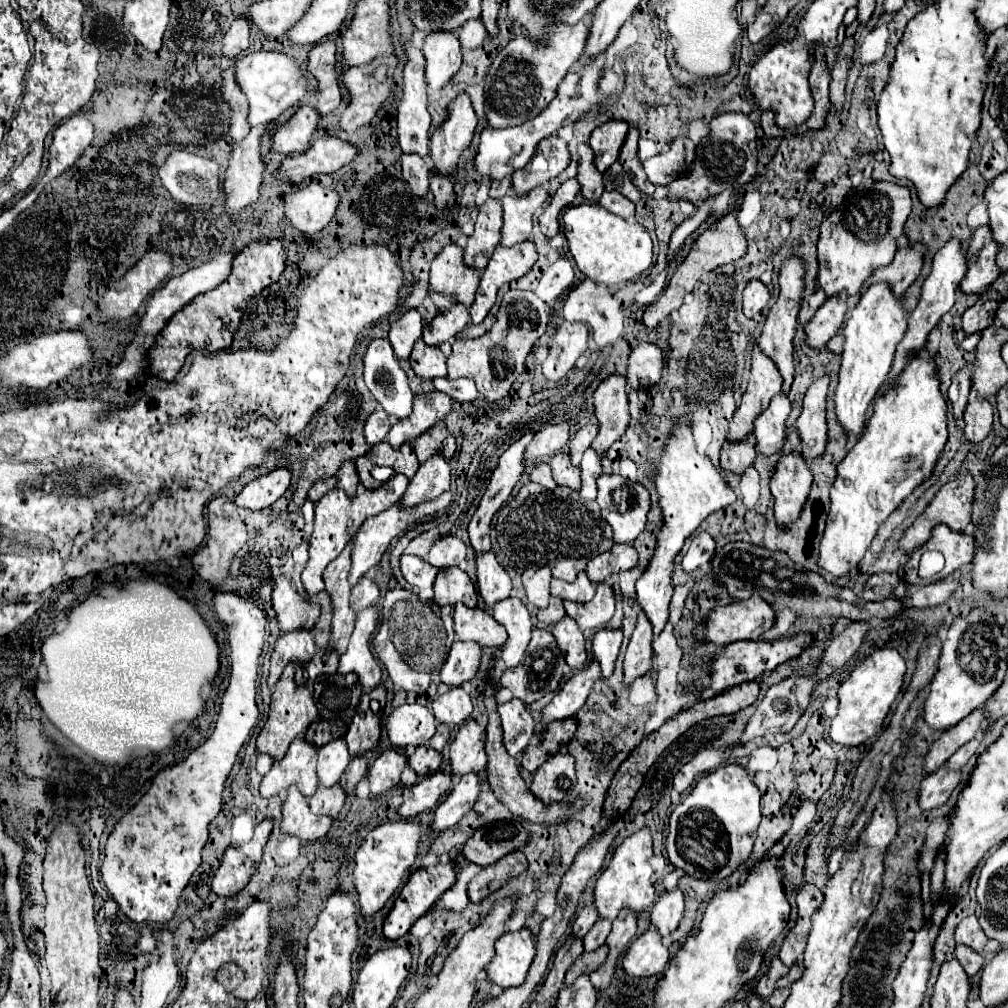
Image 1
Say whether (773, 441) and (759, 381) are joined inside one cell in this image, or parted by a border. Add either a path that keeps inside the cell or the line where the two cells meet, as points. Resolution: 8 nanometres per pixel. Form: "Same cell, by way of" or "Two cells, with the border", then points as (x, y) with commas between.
Two cells, with the border (752, 436), (756, 418), (759, 418), (760, 414), (763, 414), (764, 410), (768, 409), (772, 398), (775, 398), (776, 394), (782, 391)

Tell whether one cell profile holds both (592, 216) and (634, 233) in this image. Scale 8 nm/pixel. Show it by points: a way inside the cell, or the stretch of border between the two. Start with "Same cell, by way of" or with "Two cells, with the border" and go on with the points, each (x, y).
Same cell, by way of (617, 233)

